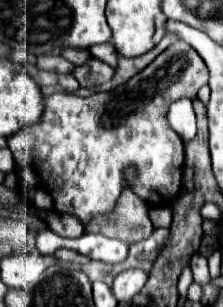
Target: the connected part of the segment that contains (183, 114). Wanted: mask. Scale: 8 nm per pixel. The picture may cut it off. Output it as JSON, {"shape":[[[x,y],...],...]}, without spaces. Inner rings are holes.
{"shape":[[[177,99],[167,113],[167,121],[173,131],[181,135],[183,141],[189,141],[197,133],[195,125],[195,113],[193,113],[193,104],[189,99]]]}

